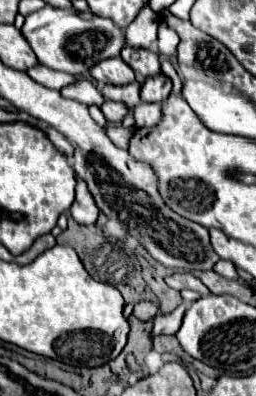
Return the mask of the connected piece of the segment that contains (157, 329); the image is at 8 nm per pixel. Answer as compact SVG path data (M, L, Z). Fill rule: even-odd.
M179 304L173 312L169 314L159 314L155 316L155 326L153 326L153 336L159 336L159 334L165 334L165 336L173 336L177 334L179 326L181 326L181 320L185 316L185 310L187 306L185 304Z

